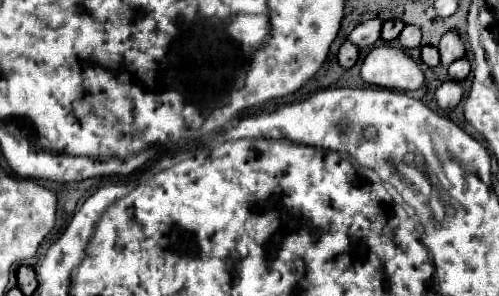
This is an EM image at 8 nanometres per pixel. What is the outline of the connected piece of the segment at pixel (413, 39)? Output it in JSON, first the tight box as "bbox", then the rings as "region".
{"bbox":[398,25,422,49],"region":[[[406,25],[402,29],[402,33],[398,35],[398,41],[404,49],[414,49],[414,47],[420,47],[420,39],[422,39],[422,33],[418,27],[414,25]]]}

